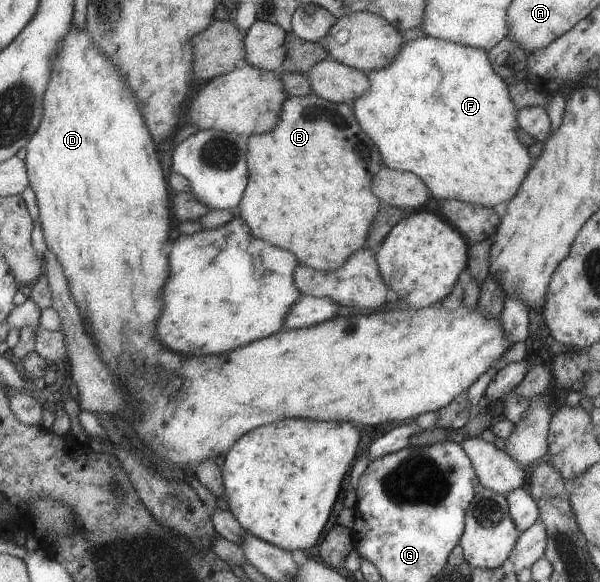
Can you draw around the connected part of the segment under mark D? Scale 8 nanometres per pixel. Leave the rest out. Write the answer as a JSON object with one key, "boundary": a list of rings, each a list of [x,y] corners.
{"boundary":[[[72,28],[67,33],[66,40],[63,41],[59,49],[59,56],[51,61],[51,79],[47,85],[46,95],[43,99],[43,121],[38,131],[31,137],[30,143],[26,144],[27,154],[25,164],[29,177],[29,184],[33,187],[37,197],[38,221],[42,226],[46,245],[50,248],[60,265],[64,268],[64,275],[68,279],[69,290],[72,299],[77,302],[81,316],[87,325],[90,325],[86,333],[92,341],[96,339],[95,346],[98,350],[100,359],[110,369],[119,383],[127,389],[129,404],[125,405],[123,412],[118,413],[129,425],[133,425],[136,435],[144,444],[143,449],[153,459],[160,459],[172,468],[179,469],[183,473],[188,468],[193,471],[197,465],[204,460],[215,460],[218,455],[224,455],[236,443],[239,437],[248,433],[264,423],[274,423],[282,421],[286,417],[304,417],[304,419],[316,419],[316,421],[350,421],[358,425],[382,425],[382,423],[392,423],[392,421],[404,421],[404,419],[414,419],[420,414],[437,411],[450,403],[462,391],[466,391],[482,373],[488,371],[497,359],[510,347],[509,339],[501,324],[501,318],[489,318],[478,307],[470,310],[462,304],[458,309],[447,310],[441,304],[434,304],[427,308],[408,308],[395,311],[382,311],[370,313],[368,316],[358,314],[356,316],[336,316],[330,321],[323,321],[320,325],[315,325],[304,329],[284,329],[280,333],[274,333],[272,337],[254,341],[252,345],[244,345],[240,349],[234,349],[232,353],[222,353],[222,355],[208,355],[208,357],[186,357],[183,353],[172,353],[166,347],[162,347],[156,341],[156,319],[162,313],[162,299],[158,297],[158,291],[162,289],[164,281],[170,275],[168,269],[168,233],[170,233],[170,209],[168,209],[168,187],[166,179],[162,175],[162,167],[156,155],[156,145],[150,137],[150,131],[132,99],[130,89],[122,81],[118,69],[98,51],[96,43],[88,30],[79,31]]]}

